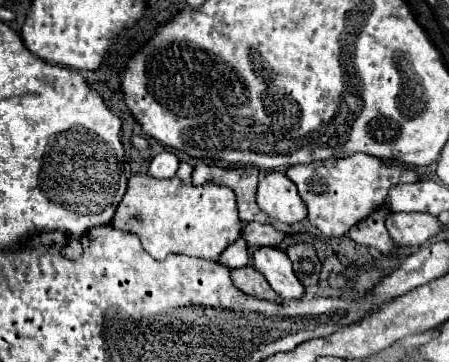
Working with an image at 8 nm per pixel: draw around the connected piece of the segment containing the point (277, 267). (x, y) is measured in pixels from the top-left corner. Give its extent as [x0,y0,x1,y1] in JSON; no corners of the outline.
[251,246,305,300]

